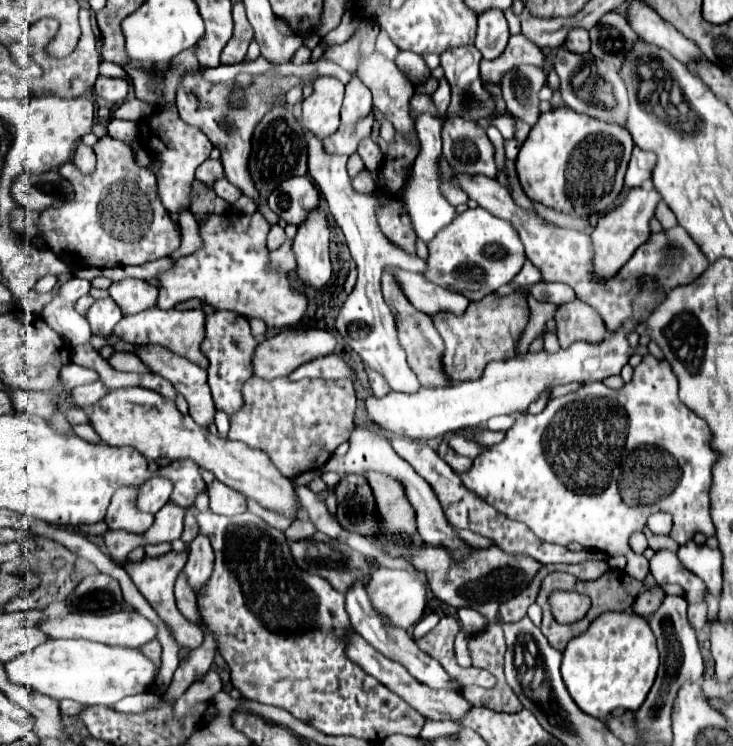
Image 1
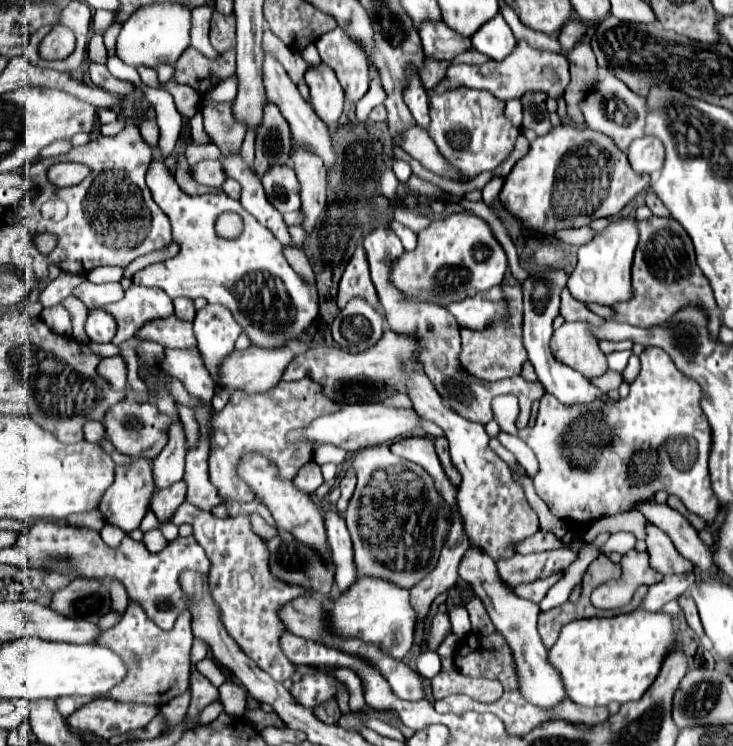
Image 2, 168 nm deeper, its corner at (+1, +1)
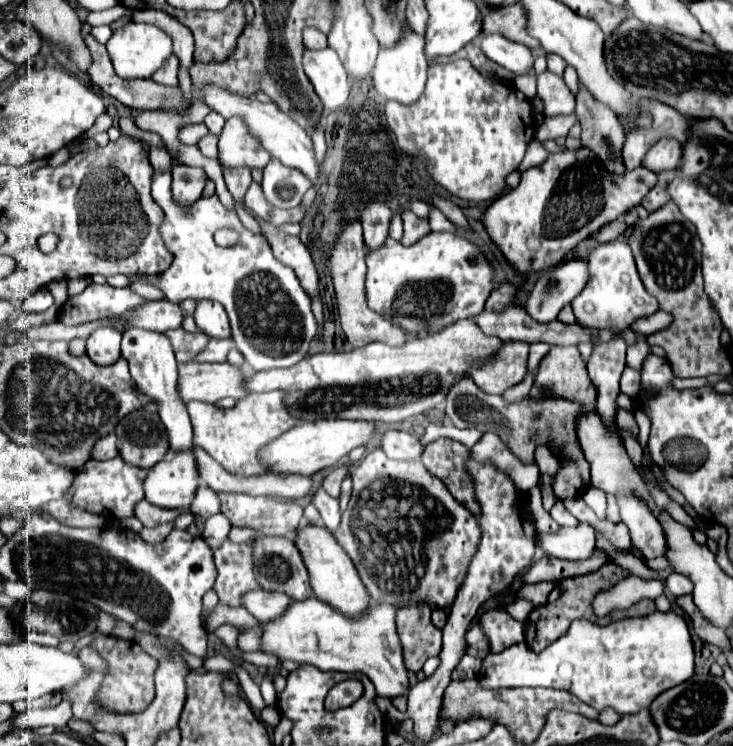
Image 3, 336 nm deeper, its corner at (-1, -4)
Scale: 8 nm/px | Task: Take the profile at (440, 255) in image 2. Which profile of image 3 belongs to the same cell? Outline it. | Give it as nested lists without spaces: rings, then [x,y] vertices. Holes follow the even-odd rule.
[[[431,232],[423,236],[413,246],[403,246],[393,238],[387,238],[385,244],[377,250],[371,250],[365,258],[367,262],[367,280],[365,280],[365,298],[367,306],[399,326],[409,338],[433,336],[445,326],[455,324],[461,318],[477,316],[489,294],[493,292],[493,266],[483,256],[483,252],[463,236],[449,232]]]

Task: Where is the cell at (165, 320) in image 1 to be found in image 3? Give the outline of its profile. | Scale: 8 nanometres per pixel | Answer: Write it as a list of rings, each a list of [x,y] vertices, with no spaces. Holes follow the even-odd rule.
[[[183,328],[169,330],[167,336],[169,336],[169,340],[171,340],[173,348],[175,348],[177,362],[189,362],[189,360],[193,360],[209,344],[209,336],[205,336],[205,334],[191,334],[191,332],[183,330]]]

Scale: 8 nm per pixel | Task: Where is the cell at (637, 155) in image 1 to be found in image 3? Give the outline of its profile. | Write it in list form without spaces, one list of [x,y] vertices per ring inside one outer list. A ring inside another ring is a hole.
[[[661,138],[645,156],[645,168],[653,172],[673,170],[681,162],[683,162],[683,148],[681,142],[677,142],[675,138]]]

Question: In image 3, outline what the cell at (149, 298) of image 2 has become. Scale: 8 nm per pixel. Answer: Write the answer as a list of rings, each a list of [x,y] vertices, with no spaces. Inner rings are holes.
[[[159,300],[159,302],[147,302],[121,318],[129,318],[129,326],[145,328],[145,330],[157,330],[157,332],[167,332],[173,328],[181,328],[185,312],[179,308],[179,304],[171,304],[169,300]]]

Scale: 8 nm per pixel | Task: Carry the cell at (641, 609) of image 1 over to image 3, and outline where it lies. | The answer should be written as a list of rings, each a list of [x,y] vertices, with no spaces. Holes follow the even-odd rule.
[[[677,572],[669,574],[667,578],[667,592],[671,596],[683,596],[683,594],[691,594],[693,592],[693,582],[687,576],[681,576]]]

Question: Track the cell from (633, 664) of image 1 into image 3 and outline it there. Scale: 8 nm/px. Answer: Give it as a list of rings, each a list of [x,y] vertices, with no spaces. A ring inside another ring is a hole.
[[[653,612],[641,618],[623,618],[597,626],[575,620],[567,634],[535,654],[525,642],[513,644],[501,654],[489,654],[477,676],[481,688],[543,686],[569,690],[595,710],[613,708],[619,714],[637,714],[665,690],[693,676],[695,654],[687,622],[677,612]]]

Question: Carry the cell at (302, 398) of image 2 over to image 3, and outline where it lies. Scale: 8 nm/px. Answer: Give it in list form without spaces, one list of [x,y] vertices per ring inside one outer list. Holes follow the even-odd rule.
[[[265,392],[265,394],[249,394],[233,408],[219,408],[215,404],[205,402],[189,402],[187,412],[193,424],[193,444],[205,450],[211,458],[215,458],[225,470],[237,476],[259,476],[265,474],[261,464],[257,464],[257,448],[281,436],[281,432],[293,428],[297,418],[289,416],[283,404],[285,392]]]

